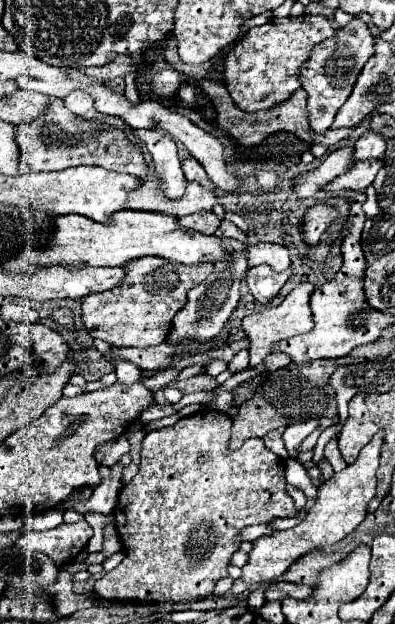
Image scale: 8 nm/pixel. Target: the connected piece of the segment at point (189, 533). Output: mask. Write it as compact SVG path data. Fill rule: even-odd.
M200 411L192 417L184 417L180 419L176 425L172 427L164 427L164 429L158 429L158 431L152 431L144 437L142 441L142 461L140 461L140 469L138 473L132 477L132 481L128 485L122 487L120 495L118 495L118 503L116 503L116 529L120 533L120 539L122 539L122 545L124 545L124 553L126 553L126 559L122 559L122 563L112 569L110 573L106 573L104 577L100 577L96 583L94 583L94 591L104 597L104 599L118 599L118 601L148 601L148 603L164 603L164 601L172 601L172 603L178 603L178 601L196 601L196 599L202 599L202 597L208 597L216 585L218 579L226 577L226 567L230 565L230 555L234 551L238 551L238 531L246 525L258 525L258 523L270 523L274 517L294 517L298 511L294 507L294 501L288 497L286 493L286 479L284 479L284 459L276 457L272 451L266 449L264 441L262 439L248 439L244 441L244 445L236 451L230 451L228 449L228 439L230 439L230 417L220 413L220 411ZM200 453L208 453L212 455L214 459L214 465L198 465L196 459Z

